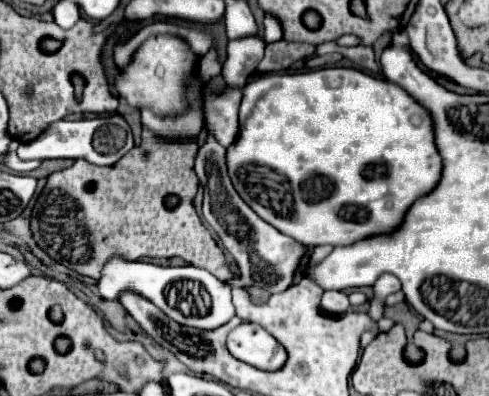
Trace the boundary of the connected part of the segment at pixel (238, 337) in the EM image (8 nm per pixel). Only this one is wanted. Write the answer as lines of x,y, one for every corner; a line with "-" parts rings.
256,323
238,325
228,335
228,351
236,359
262,371
278,371
288,359
286,349

